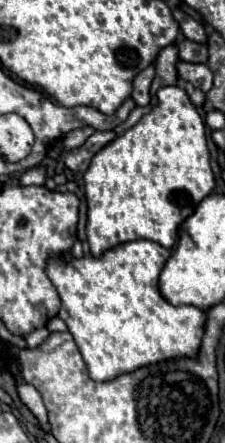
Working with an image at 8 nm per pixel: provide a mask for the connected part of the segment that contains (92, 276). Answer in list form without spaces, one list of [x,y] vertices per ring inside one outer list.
[[[130,241],[120,243],[100,257],[80,257],[80,259],[66,259],[54,257],[46,263],[46,275],[54,283],[60,295],[60,309],[58,317],[68,325],[84,363],[88,367],[88,375],[94,381],[108,381],[120,373],[134,371],[136,367],[144,367],[148,363],[156,363],[160,359],[196,355],[200,347],[200,337],[204,333],[204,311],[192,305],[170,305],[158,291],[158,275],[170,257],[170,249],[162,247],[154,241]]]

